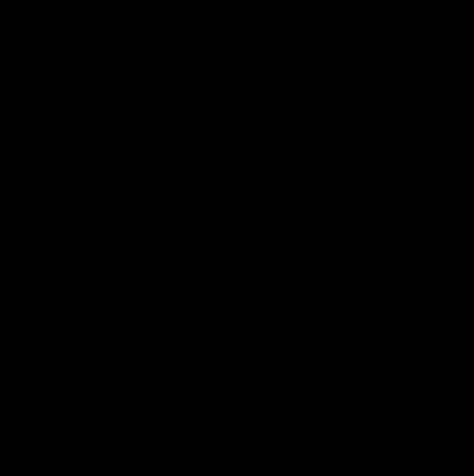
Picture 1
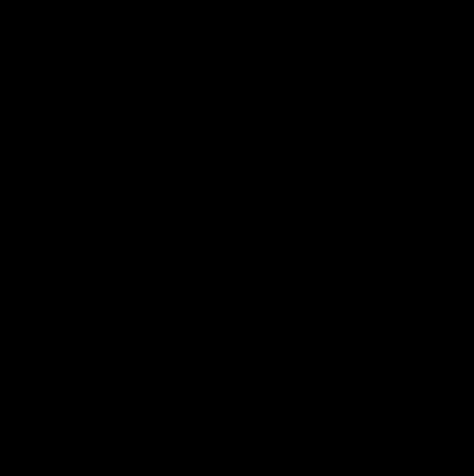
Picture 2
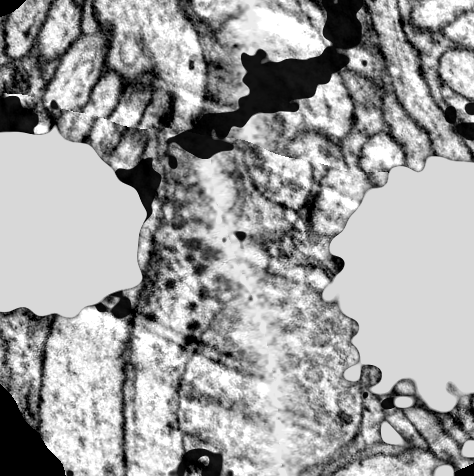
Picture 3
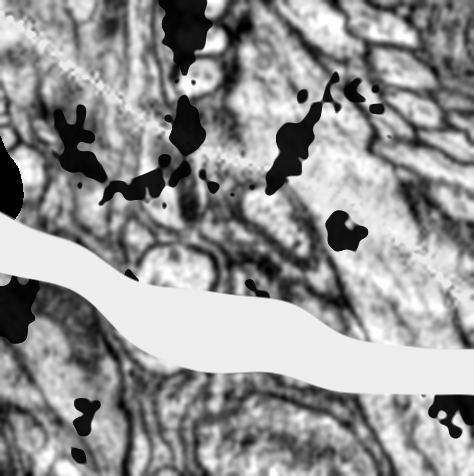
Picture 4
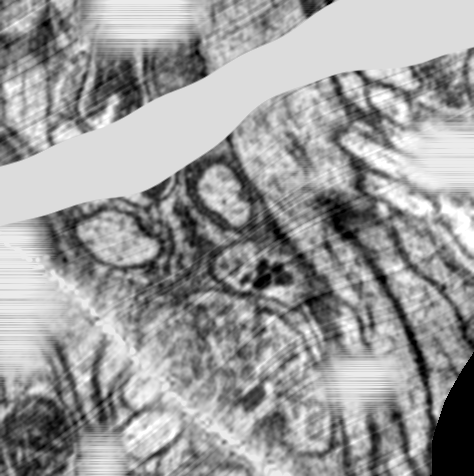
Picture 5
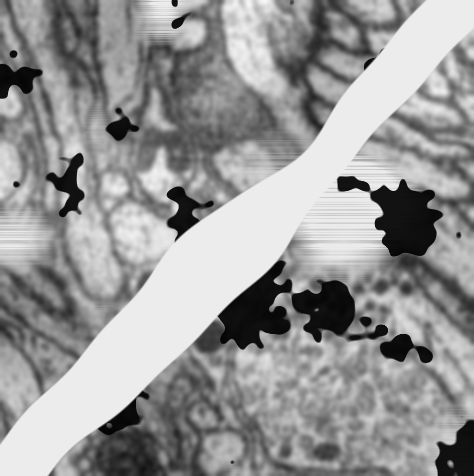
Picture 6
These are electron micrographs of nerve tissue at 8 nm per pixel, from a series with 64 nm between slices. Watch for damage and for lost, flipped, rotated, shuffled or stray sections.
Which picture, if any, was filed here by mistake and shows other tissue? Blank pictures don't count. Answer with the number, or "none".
none

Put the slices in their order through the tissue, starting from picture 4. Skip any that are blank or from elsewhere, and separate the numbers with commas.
4, 5, 6, 3

